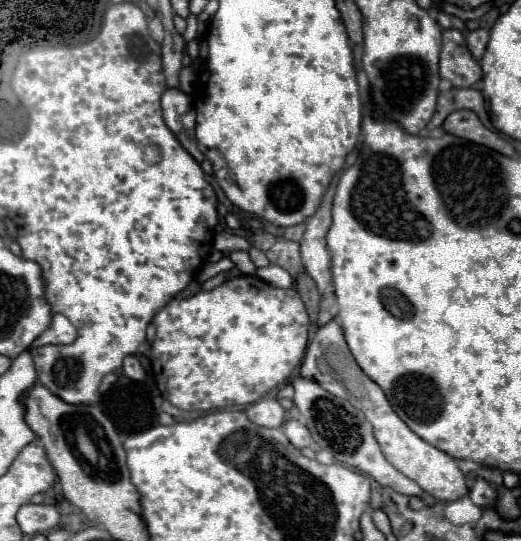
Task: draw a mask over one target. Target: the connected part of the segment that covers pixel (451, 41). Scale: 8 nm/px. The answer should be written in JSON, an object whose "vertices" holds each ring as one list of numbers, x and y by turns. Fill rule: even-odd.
{"vertices":[[454,28,442,32,439,74,460,88,470,88,482,80,482,68,468,54,464,34]]}

